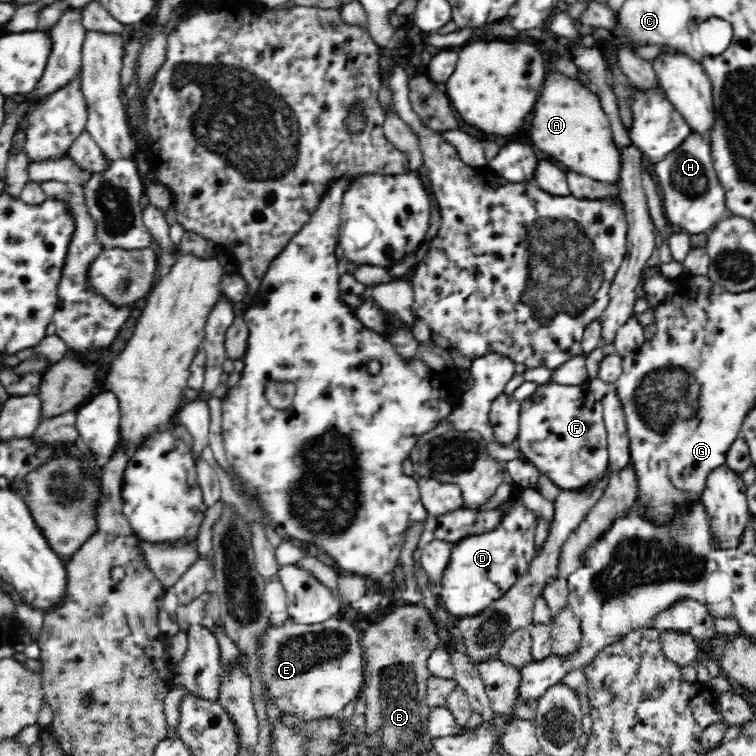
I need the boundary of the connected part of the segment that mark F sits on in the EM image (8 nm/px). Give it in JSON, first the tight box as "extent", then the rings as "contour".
{"extent":[518,382,609,491],"contour":[[[548,382],[520,402],[518,442],[527,460],[532,461],[546,478],[550,478],[562,491],[583,491],[602,482],[609,468],[607,428],[603,417],[603,404],[596,399],[586,385],[570,386]]]}

